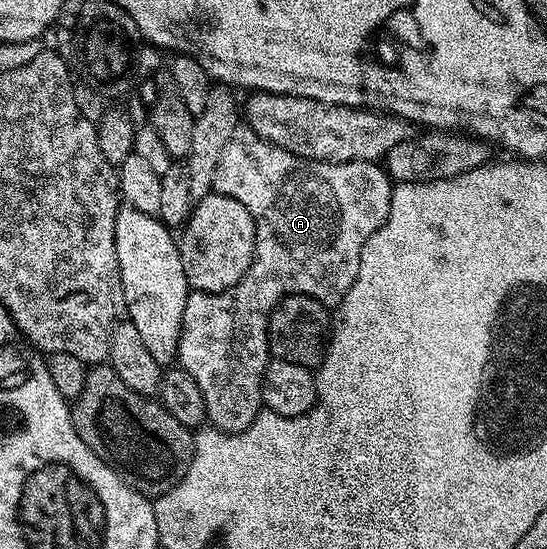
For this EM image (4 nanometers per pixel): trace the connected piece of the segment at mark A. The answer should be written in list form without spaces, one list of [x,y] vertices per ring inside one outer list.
[[[239,125],[236,133],[232,133],[232,141],[224,148],[220,165],[216,165],[214,191],[236,197],[255,219],[254,260],[248,273],[232,289],[215,295],[191,290],[184,305],[177,357],[181,370],[188,372],[196,385],[200,385],[206,418],[219,431],[237,433],[248,429],[248,425],[259,418],[258,410],[263,410],[262,388],[266,368],[272,359],[268,325],[274,306],[285,295],[301,295],[303,291],[314,291],[314,297],[322,295],[322,299],[337,299],[341,303],[348,289],[352,289],[352,281],[356,281],[360,253],[368,237],[372,237],[388,217],[394,188],[381,162],[325,163],[302,159],[288,149],[261,139],[249,125]]]

